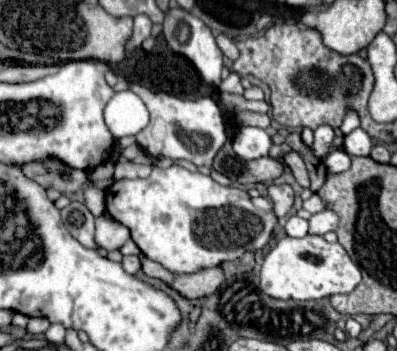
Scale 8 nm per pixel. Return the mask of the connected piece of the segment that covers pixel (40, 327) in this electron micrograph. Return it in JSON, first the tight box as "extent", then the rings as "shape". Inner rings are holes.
{"extent":[25,318,49,334],"shape":[[[29,318],[29,326],[25,328],[27,334],[43,334],[49,328],[49,320],[45,318]]]}

